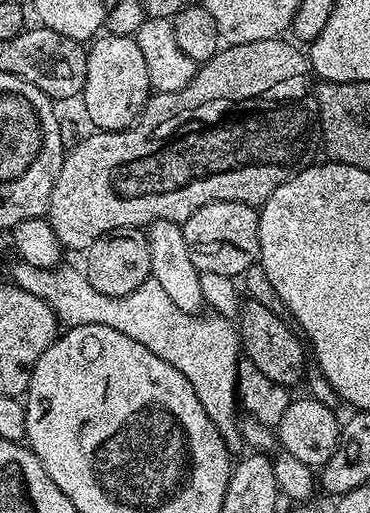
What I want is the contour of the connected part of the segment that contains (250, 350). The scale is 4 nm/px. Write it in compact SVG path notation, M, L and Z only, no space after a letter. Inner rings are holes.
M247 299L242 302L239 311L237 332L242 352L273 383L294 387L293 385L298 381L300 384L304 380L305 366L308 364L306 361L309 361L309 357L305 352L305 345L300 334L283 317L273 315L273 311L269 311L269 307L261 307L261 303ZM303 349L305 354L303 354Z

